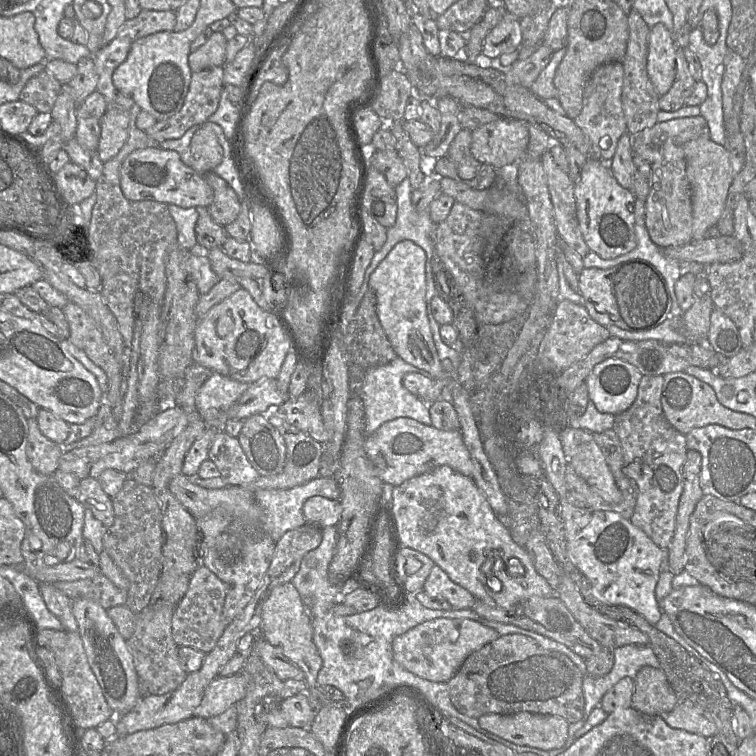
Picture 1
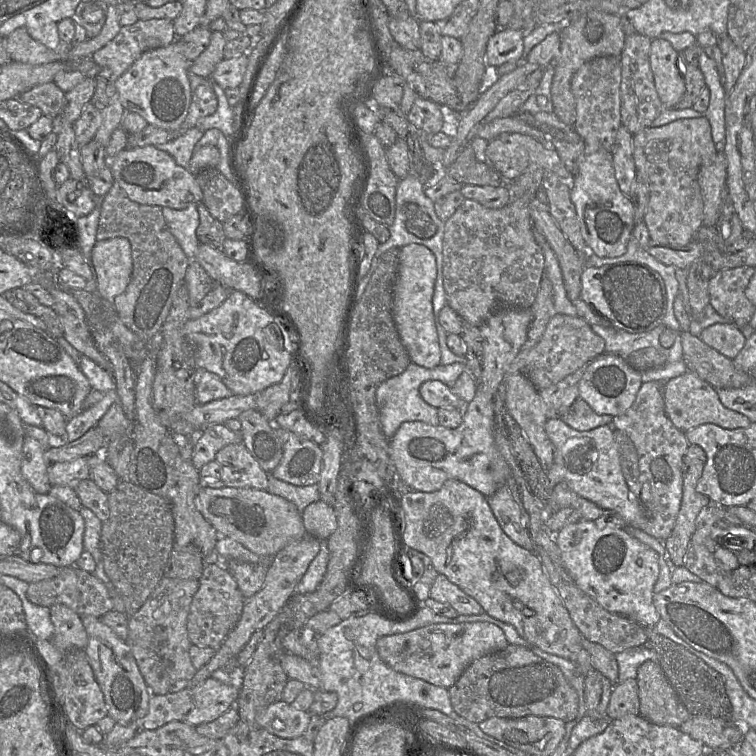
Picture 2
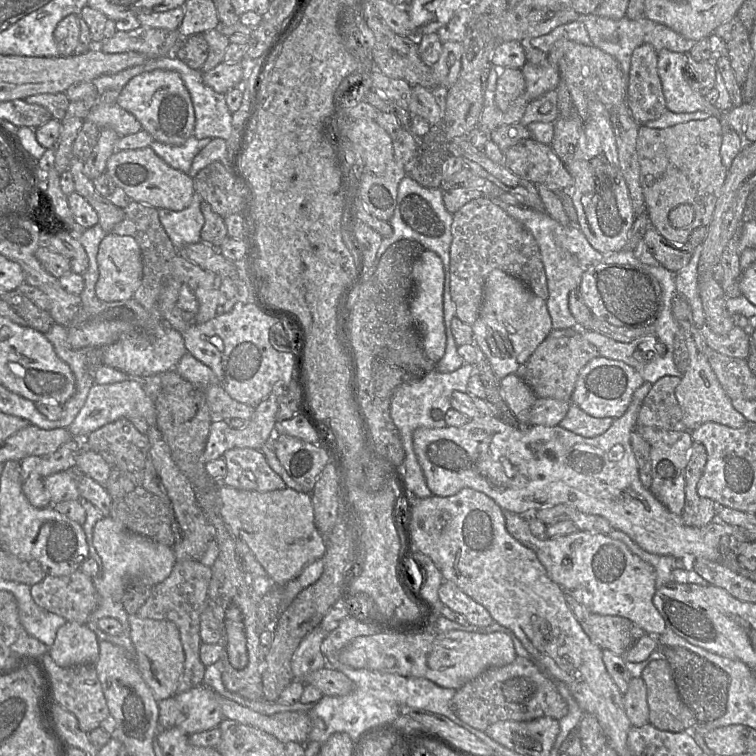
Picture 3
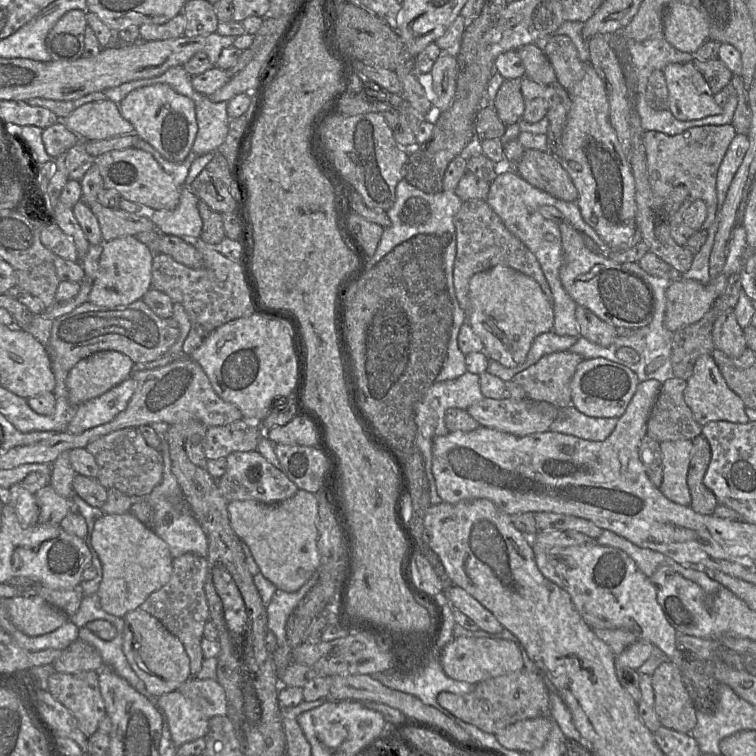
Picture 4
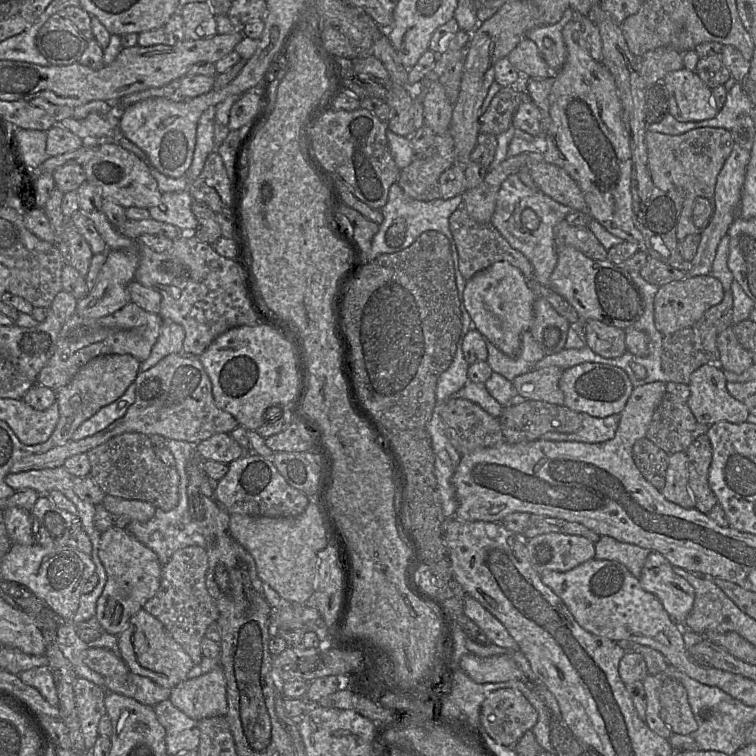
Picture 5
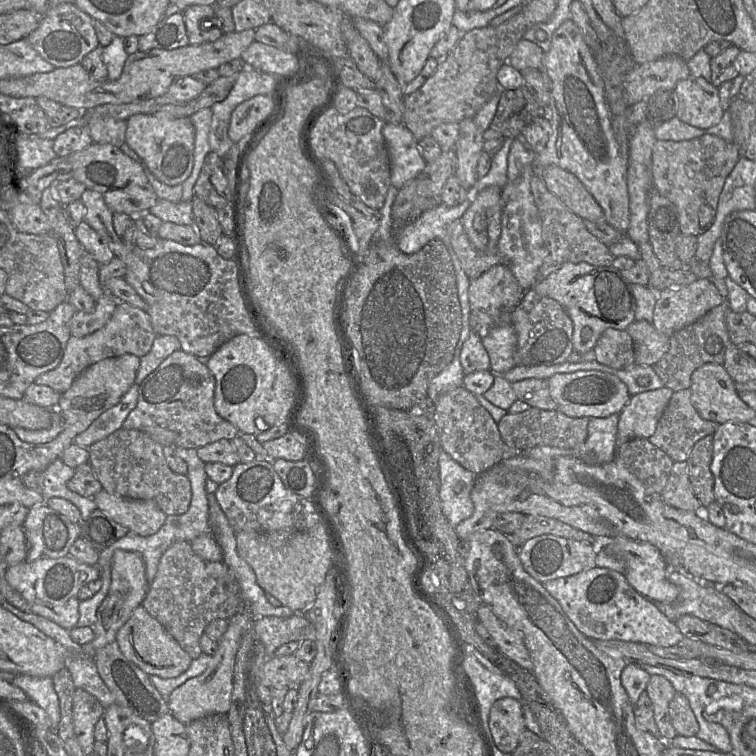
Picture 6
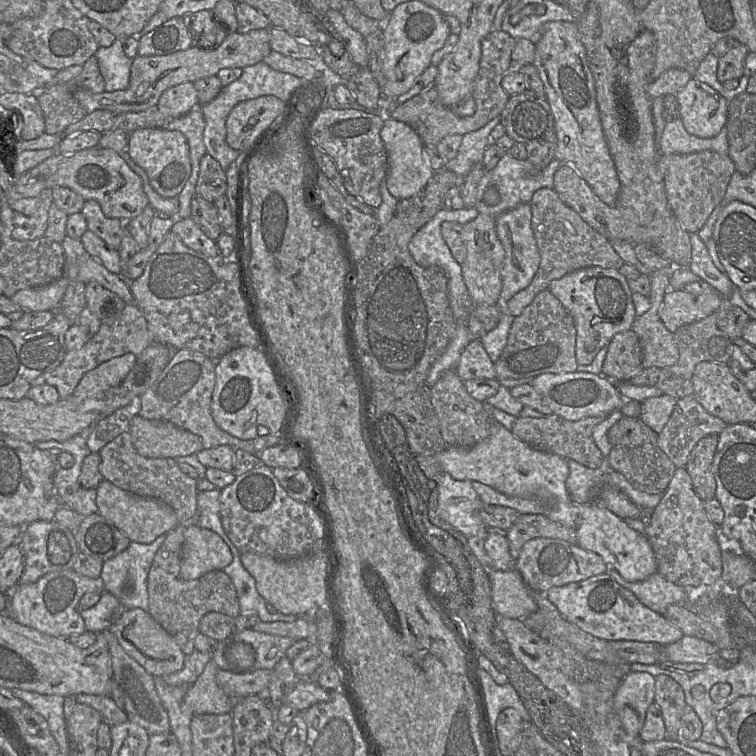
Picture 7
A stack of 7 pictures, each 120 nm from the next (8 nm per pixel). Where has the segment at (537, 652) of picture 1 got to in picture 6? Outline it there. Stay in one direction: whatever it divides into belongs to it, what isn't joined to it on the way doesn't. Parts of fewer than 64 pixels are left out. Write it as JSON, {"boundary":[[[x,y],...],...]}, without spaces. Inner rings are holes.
{"boundary":[[[511,697],[496,700],[489,712],[488,725],[497,748],[511,754],[526,729],[520,703]]]}

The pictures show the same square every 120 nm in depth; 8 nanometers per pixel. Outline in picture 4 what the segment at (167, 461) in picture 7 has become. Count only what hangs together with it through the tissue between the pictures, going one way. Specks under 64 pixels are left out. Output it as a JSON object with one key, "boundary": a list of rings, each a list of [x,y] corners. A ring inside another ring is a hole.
{"boundary":[[[125,428],[99,437],[86,446],[95,458],[99,471],[97,481],[106,489],[115,488],[128,496],[147,497],[163,477],[163,459],[159,450],[150,447],[138,428]]]}

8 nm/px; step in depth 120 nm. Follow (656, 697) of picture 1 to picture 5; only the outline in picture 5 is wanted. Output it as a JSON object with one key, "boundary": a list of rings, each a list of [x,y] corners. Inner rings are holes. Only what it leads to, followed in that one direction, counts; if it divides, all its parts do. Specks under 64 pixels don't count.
{"boundary":[[[665,678],[662,681],[660,694],[660,717],[672,733],[690,735],[698,728],[698,724],[688,702],[687,691],[675,679]]]}

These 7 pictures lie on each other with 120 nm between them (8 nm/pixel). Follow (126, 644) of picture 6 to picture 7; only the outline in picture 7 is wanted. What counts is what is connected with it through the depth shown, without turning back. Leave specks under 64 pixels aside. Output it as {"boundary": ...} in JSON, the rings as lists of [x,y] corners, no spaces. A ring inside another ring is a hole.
{"boundary":[[[140,608],[121,610],[109,630],[116,637],[126,654],[155,678],[175,673],[184,666],[185,655],[173,637],[149,613]]]}

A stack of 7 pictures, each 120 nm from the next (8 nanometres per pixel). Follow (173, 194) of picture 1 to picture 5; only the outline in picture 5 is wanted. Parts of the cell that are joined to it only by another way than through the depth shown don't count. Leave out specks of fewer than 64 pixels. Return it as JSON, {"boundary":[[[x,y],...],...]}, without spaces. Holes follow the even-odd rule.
{"boundary":[[[114,141],[97,142],[93,156],[84,165],[86,180],[101,189],[103,199],[113,201],[124,208],[152,208],[162,203],[163,193],[159,190],[149,167],[134,153]]]}

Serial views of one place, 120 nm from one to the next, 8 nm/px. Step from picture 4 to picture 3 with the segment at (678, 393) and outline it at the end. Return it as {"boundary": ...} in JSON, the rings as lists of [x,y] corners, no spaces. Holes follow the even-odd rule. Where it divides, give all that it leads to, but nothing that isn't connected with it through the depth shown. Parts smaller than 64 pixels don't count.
{"boundary":[[[664,376],[652,384],[641,404],[637,426],[687,431],[683,425],[683,411],[675,397],[680,381],[680,377]]]}

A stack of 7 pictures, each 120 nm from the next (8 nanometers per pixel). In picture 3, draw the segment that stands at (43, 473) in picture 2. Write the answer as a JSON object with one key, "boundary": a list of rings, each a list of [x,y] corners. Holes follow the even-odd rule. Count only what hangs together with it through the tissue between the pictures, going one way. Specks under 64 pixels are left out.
{"boundary":[[[30,456],[19,462],[21,487],[31,505],[37,508],[51,506],[50,496],[45,490],[43,479],[38,472],[41,457]]]}

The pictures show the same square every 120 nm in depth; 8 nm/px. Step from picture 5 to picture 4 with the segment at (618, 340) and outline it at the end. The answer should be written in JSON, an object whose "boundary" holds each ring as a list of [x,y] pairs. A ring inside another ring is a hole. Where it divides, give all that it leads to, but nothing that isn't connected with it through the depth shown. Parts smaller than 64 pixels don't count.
{"boundary":[[[577,305],[575,318],[579,325],[580,336],[599,346],[610,346],[619,335],[616,327],[603,321],[584,306]]]}

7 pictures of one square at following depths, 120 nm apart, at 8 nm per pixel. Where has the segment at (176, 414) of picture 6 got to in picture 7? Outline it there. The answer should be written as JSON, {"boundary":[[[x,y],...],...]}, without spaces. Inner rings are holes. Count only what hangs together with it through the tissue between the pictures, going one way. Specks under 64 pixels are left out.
{"boundary":[[[190,349],[172,350],[172,358],[140,396],[141,408],[137,415],[150,420],[162,420],[188,430],[201,438],[204,449],[220,445],[232,446],[232,435],[215,423],[211,413],[212,393],[216,384],[216,360]]]}

